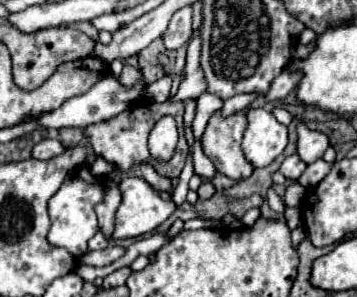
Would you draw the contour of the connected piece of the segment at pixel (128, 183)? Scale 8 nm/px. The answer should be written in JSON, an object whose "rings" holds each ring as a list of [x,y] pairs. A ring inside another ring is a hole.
{"rings":[[[127,176],[119,182],[121,204],[117,210],[117,222],[113,238],[135,238],[153,232],[161,222],[165,222],[175,204],[163,200],[143,178]]]}

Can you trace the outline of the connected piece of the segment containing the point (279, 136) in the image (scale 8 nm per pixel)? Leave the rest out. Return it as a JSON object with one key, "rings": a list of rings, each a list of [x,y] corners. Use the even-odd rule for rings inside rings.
{"rings":[[[265,108],[247,110],[247,130],[243,134],[245,158],[255,166],[263,168],[271,164],[287,146],[287,126],[279,124]]]}

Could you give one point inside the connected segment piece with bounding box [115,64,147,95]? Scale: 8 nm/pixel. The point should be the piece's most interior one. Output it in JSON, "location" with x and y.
{"location":[130,75]}

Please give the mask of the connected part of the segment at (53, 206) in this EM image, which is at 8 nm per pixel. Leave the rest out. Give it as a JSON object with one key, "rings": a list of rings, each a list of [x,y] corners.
{"rings":[[[77,166],[71,170],[61,184],[61,188],[51,196],[47,204],[47,212],[51,218],[51,230],[47,234],[47,242],[51,246],[61,246],[69,250],[75,258],[81,258],[87,252],[87,242],[97,234],[97,214],[95,204],[103,200],[107,190],[105,180],[95,178],[87,166]]]}

